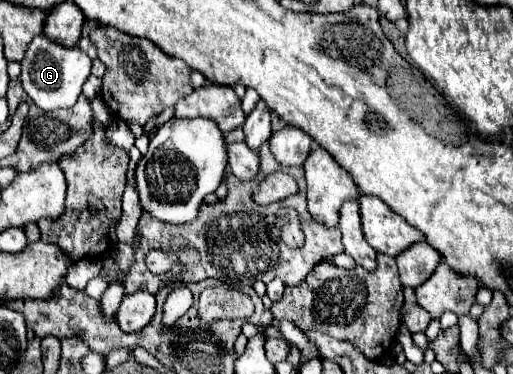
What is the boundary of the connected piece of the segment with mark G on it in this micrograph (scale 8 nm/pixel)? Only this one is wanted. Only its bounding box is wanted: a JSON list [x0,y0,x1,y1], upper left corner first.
[22,36,92,110]

